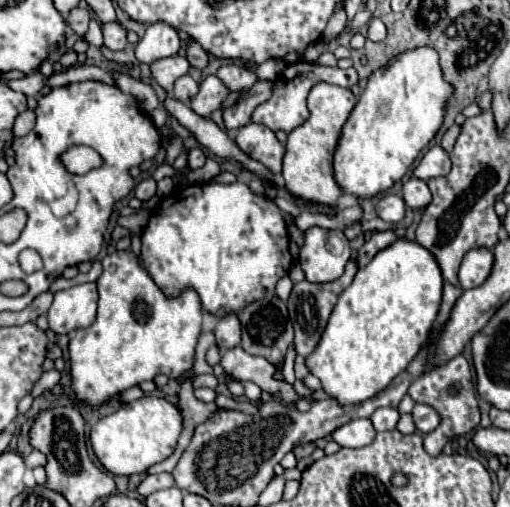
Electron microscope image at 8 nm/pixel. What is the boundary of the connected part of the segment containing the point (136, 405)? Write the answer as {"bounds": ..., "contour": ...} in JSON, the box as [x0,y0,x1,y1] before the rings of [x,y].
{"bounds":[90,397,182,475],"contour":[[[142,397],[120,405],[118,411],[98,419],[90,429],[94,455],[114,475],[144,473],[148,467],[168,459],[182,433],[182,415],[176,405],[162,397]]]}

